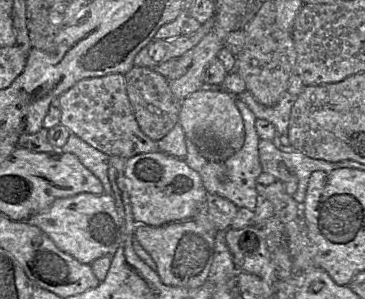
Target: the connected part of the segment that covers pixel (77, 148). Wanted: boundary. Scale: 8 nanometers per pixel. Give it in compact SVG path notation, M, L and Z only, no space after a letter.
M71 134L67 142L53 150L55 153L72 153L88 168L103 184L104 193L112 195L112 183L109 180L109 158L107 154L94 148L80 137Z

